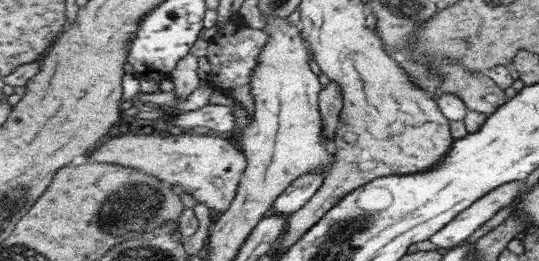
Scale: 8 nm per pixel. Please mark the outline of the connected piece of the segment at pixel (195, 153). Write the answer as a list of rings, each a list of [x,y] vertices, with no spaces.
[[[149,129],[146,134],[140,135],[113,132],[99,146],[89,151],[89,159],[147,172],[168,184],[177,185],[181,191],[189,193],[207,208],[222,211],[222,214],[230,209],[238,195],[249,163],[245,152],[227,135],[184,133],[163,137],[157,129]]]

